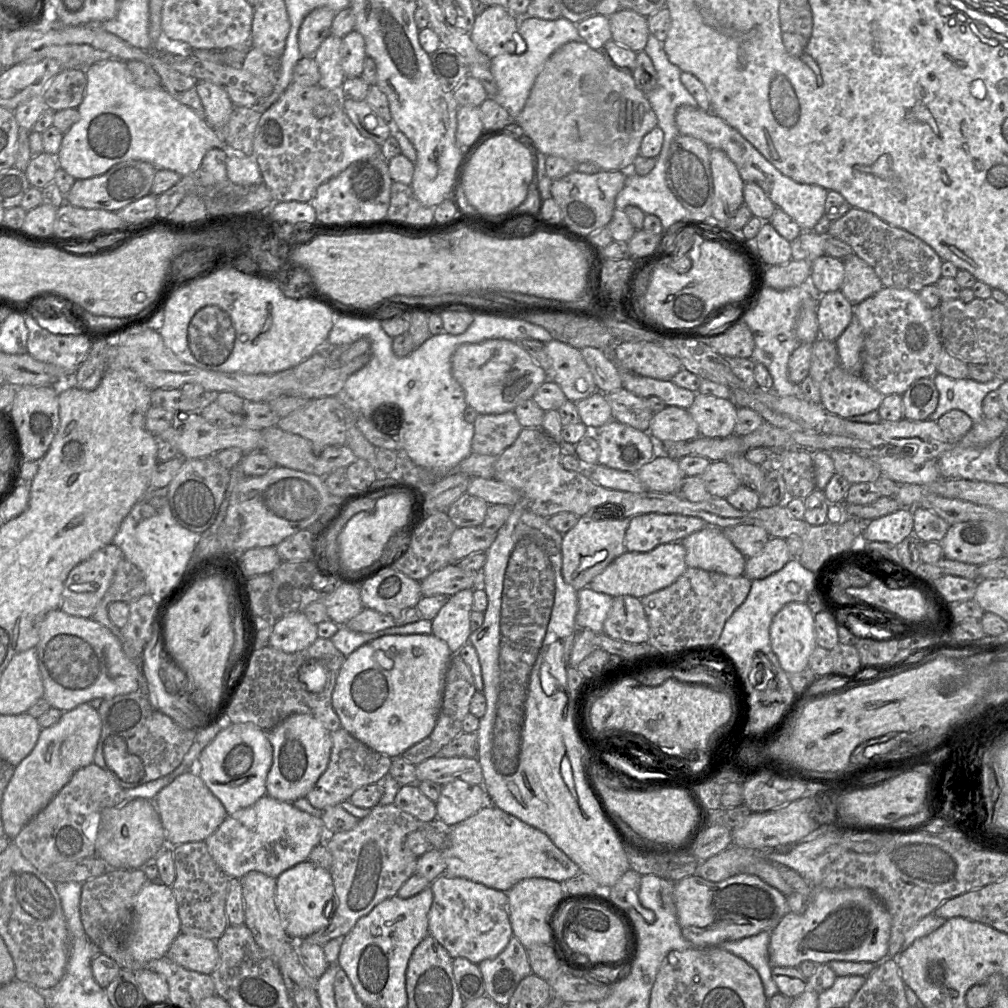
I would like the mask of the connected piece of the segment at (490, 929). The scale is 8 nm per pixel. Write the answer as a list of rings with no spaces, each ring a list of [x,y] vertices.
[[[440,875],[430,888],[433,902],[428,914],[429,934],[435,938],[454,958],[466,958],[474,964],[498,956],[508,945],[513,936],[509,919],[509,902],[507,893],[488,888],[464,878]]]

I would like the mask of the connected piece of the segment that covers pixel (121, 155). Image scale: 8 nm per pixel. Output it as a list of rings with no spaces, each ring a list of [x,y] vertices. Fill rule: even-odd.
[[[102,60],[85,69],[87,86],[84,98],[77,107],[79,119],[64,133],[56,161],[75,180],[103,175],[114,165],[141,160],[157,169],[167,169],[181,176],[191,175],[199,169],[205,154],[212,148],[225,147],[218,131],[205,118],[173,98],[163,87],[145,89],[132,79],[126,62]]]

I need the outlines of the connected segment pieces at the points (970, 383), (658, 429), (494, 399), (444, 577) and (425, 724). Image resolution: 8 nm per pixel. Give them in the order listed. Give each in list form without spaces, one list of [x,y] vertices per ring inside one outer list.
[[[936,373],[932,379],[939,392],[939,401],[936,410],[927,420],[936,421],[944,413],[958,409],[970,416],[974,423],[984,418],[984,397],[990,391],[997,390],[1005,381],[996,376],[991,381],[981,383],[971,378],[954,379],[940,373]]]
[[[666,406],[661,411],[654,413],[648,433],[656,443],[661,443],[696,438],[699,436],[699,429],[687,409]]]
[[[490,339],[460,345],[452,355],[451,367],[454,378],[463,388],[467,405],[479,414],[513,411],[520,402],[531,399],[535,391],[548,380],[548,374],[517,342],[506,339]]]
[[[457,563],[434,571],[420,581],[422,596],[439,594],[452,596],[464,589],[474,589],[478,585],[480,585],[480,573],[465,571]]]
[[[433,634],[384,635],[354,650],[340,668],[332,706],[341,727],[370,749],[397,758],[433,731],[441,709],[446,672],[453,653]]]

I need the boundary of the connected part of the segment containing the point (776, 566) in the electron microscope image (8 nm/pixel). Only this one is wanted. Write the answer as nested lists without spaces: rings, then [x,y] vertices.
[[[771,537],[758,555],[746,559],[744,576],[751,581],[764,579],[781,570],[790,559],[786,540]]]

